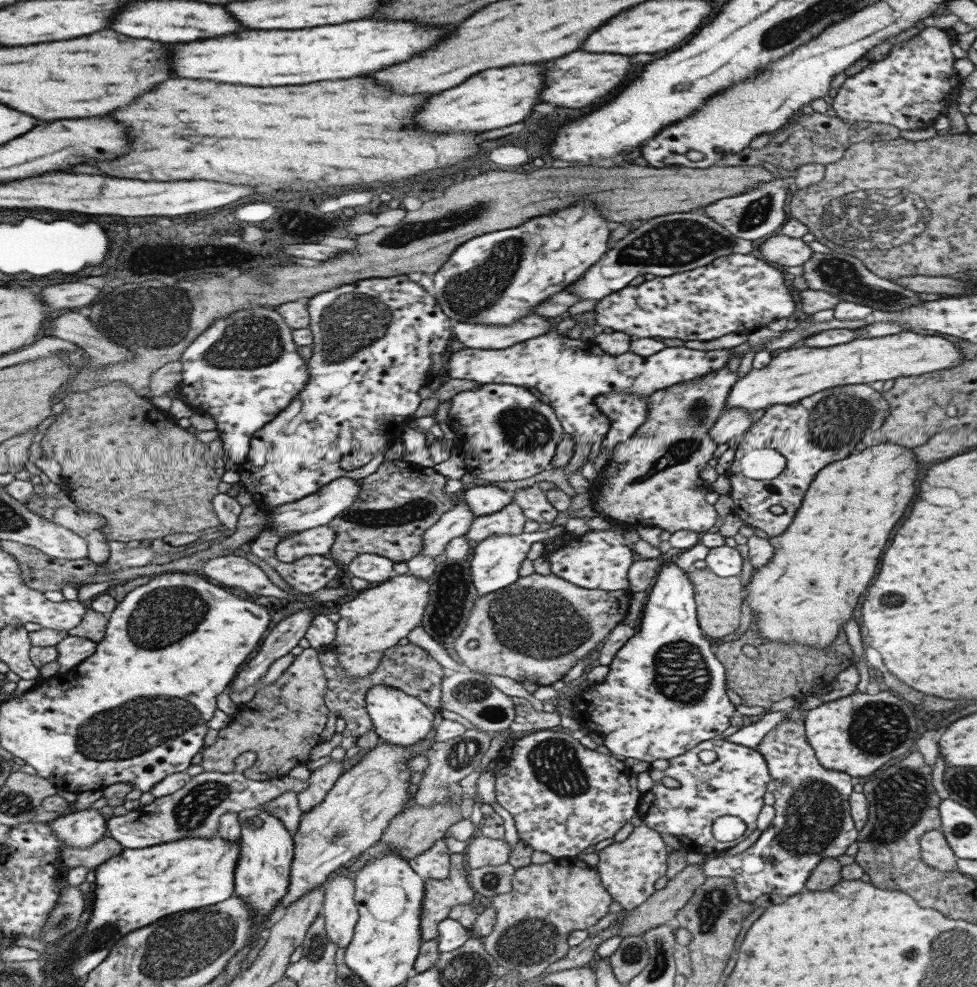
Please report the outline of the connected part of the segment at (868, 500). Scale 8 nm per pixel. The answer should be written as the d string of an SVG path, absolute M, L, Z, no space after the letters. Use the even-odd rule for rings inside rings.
M881 443L875 446L868 446L863 450L857 452L851 452L845 458L838 461L831 461L826 467L821 468L819 472L815 473L813 480L810 480L807 490L804 492L799 508L793 515L792 521L789 526L779 535L768 538L769 546L773 548L773 557L769 563L763 565L763 567L757 567L753 570L749 584L745 586L743 600L746 600L747 606L750 608L750 626L755 626L756 631L760 637L764 639L775 641L777 643L797 643L804 647L813 647L814 649L820 649L826 647L837 635L842 634L843 625L852 617L853 608L855 608L855 602L857 602L857 596L861 592L865 592L867 584L871 582L871 578L875 576L877 572L877 562L879 562L879 556L881 556L881 550L883 546L887 544L889 540L889 534L891 530L895 528L895 524L901 520L903 512L907 510L913 494L915 494L915 478L917 478L917 462L913 452L909 448L903 448L903 446L897 446L895 443Z

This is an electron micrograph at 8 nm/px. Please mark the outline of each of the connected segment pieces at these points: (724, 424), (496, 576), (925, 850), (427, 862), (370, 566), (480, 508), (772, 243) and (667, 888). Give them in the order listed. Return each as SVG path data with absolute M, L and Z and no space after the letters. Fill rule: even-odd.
M742 408L723 409L708 430L708 435L716 445L725 444L742 436L751 424L751 415Z
M564 526L550 527L545 531L535 531L530 533L521 532L517 535L502 534L497 536L492 534L483 540L480 540L473 548L473 558L471 558L471 583L475 587L478 597L489 592L506 588L509 584L513 584L518 580L518 570L521 562L526 559L526 554L533 544L541 544L542 540L548 540L553 536L557 536L564 531Z
M929 830L920 836L920 859L935 870L947 872L957 870L956 856L952 853L940 830Z
M442 839L436 840L431 848L413 856L408 861L411 870L422 879L443 880L447 878L450 853Z
M357 554L349 564L347 570L351 576L365 580L369 585L378 585L395 576L392 569L393 562L377 554Z
M469 485L463 498L475 517L493 514L512 501L505 491L494 485Z
M771 235L755 251L755 254L764 261L775 262L785 268L802 266L813 253L807 243L801 239L789 238L785 235Z
M715 854L705 855L696 864L685 865L673 878L668 879L665 886L659 890L654 890L653 894L645 899L639 906L628 911L628 916L622 920L622 925L617 931L617 936L626 937L629 935L641 936L643 931L653 928L655 925L663 925L667 922L674 922L675 912L677 912L693 894L693 891L706 879L702 868L705 859L714 857Z

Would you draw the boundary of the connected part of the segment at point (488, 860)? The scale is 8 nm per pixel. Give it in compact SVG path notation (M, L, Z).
M480 835L467 842L464 852L465 865L467 869L499 866L507 863L509 853L509 844L505 842L505 839L494 839Z

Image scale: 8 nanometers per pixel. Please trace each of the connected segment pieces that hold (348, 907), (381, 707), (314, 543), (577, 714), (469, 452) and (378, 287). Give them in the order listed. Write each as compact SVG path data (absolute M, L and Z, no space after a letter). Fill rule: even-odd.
M335 875L325 883L321 913L327 938L344 948L352 937L358 914L353 900L354 882L344 875Z
M385 684L371 686L368 692L365 692L364 707L379 740L397 747L409 747L410 744L420 741L431 732L438 718L437 712L415 697L409 697L395 688L387 688Z
M329 525L316 526L285 536L275 546L273 558L289 563L305 556L323 556L329 553L336 532Z
M674 558L664 559L664 563L661 565L659 572L657 572L655 584L653 584L653 587L649 589L645 596L647 602L642 607L643 614L640 622L637 623L636 632L615 653L610 664L608 664L609 670L605 679L601 683L591 684L583 694L572 702L571 710L574 713L574 720L588 732L598 733L602 737L603 746L619 759L637 758L637 760L644 760L650 763L652 760L657 760L657 758L663 758L663 760L668 761L670 758L683 754L686 750L693 748L696 744L718 738L718 735L729 726L729 718L736 714L735 706L727 699L725 694L723 665L715 659L715 656L711 653L711 644L705 639L701 629L698 628L696 607L689 578L687 578L686 573L681 571L681 568L677 568L674 564Z
M487 383L457 392L450 398L447 423L455 431L458 455L471 476L491 482L523 480L548 468L557 443L565 432L550 405L537 399L525 387L512 384Z
M404 275L368 277L365 280L345 283L327 292L320 292L312 296L306 305L308 306L307 310L309 315L308 329L313 335L313 342L311 344L313 350L312 355L305 361L305 364L307 364L308 381L303 384L299 394L296 394L289 401L289 404L275 415L273 420L270 420L261 428L258 428L258 430L250 436L245 463L239 465L239 468L236 469L237 474L239 474L238 481L241 482L241 488L251 494L252 502L255 506L260 507L266 516L272 516L278 506L289 504L290 502L295 502L300 498L309 496L312 492L317 491L318 488L325 486L332 480L341 477L359 480L375 472L375 469L384 461L383 453L388 447L396 444L397 435L407 427L412 414L419 406L421 398L417 395L417 391L422 386L427 386L433 378L433 374L427 374L427 369L431 363L431 355L446 354L448 352L449 342L453 336L451 324L449 324L450 318L445 316L441 307L435 302L435 299L425 293L417 283L413 283L407 279L407 277L404 277ZM360 445L362 445L362 449L365 453L371 454L371 460L353 470L343 470L343 468L340 468L339 460L341 460L341 456L343 456L343 454L349 454L349 452L354 452Z

